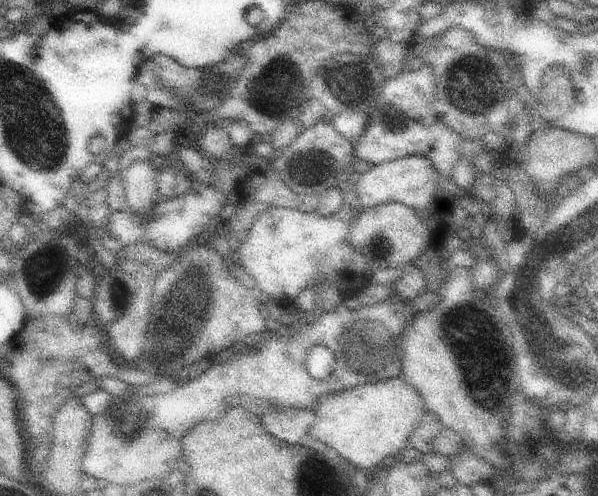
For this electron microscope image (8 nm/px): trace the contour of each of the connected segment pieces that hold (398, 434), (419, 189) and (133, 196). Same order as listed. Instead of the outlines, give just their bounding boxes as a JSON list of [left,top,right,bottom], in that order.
[[309,378,425,470],[351,156,443,210],[119,162,163,218]]

